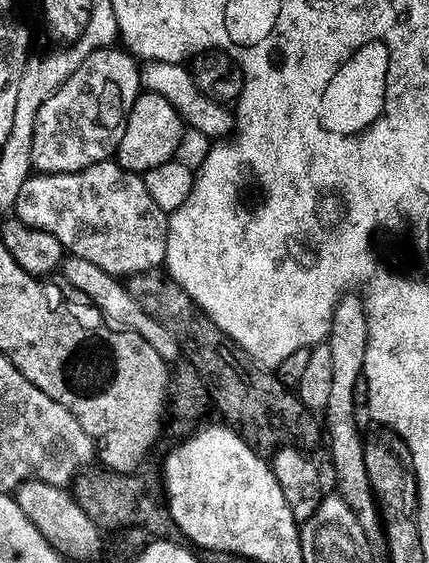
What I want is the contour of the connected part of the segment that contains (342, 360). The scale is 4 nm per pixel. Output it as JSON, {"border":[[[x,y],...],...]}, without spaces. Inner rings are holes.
{"border":[[[347,294],[342,297],[334,312],[334,325],[330,327],[328,343],[332,358],[336,362],[336,382],[332,382],[332,402],[328,402],[325,417],[330,418],[330,434],[334,450],[334,468],[338,471],[340,495],[346,505],[360,518],[360,526],[372,538],[383,535],[383,520],[379,507],[371,492],[368,466],[366,465],[366,444],[358,433],[358,420],[354,417],[354,399],[360,392],[360,377],[366,371],[366,351],[370,345],[370,315],[366,313],[366,300],[363,297]]]}

